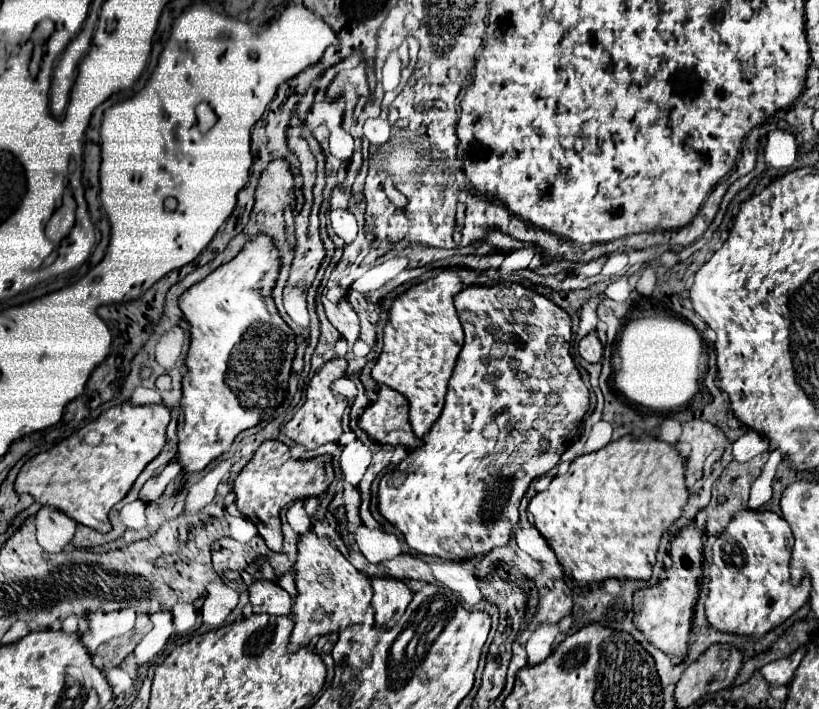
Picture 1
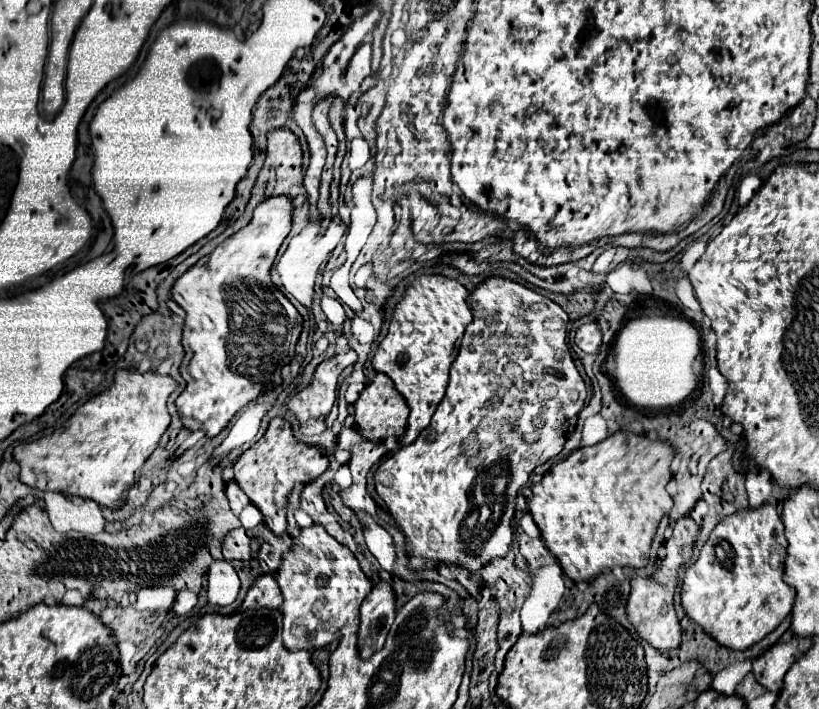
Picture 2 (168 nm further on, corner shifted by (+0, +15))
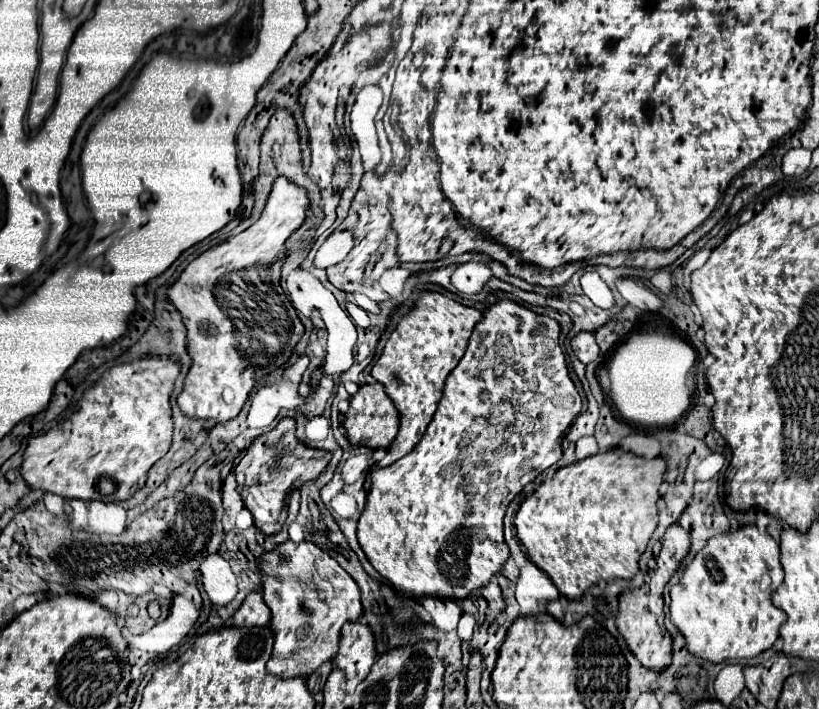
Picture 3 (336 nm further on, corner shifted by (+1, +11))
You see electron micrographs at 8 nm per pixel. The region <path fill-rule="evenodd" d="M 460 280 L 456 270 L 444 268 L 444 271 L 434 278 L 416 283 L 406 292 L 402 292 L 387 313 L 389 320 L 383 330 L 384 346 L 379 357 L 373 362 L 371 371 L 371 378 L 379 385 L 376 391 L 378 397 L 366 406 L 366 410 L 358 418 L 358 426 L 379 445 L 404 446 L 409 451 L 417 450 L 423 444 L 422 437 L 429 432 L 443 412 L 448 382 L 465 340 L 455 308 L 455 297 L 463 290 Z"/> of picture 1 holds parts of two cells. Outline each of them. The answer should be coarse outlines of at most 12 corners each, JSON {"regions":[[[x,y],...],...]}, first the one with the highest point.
{"regions":[[[444,268],[396,297],[371,378],[420,439],[443,412],[465,334]],[[379,385],[358,426],[379,445],[420,448],[405,396]]]}

